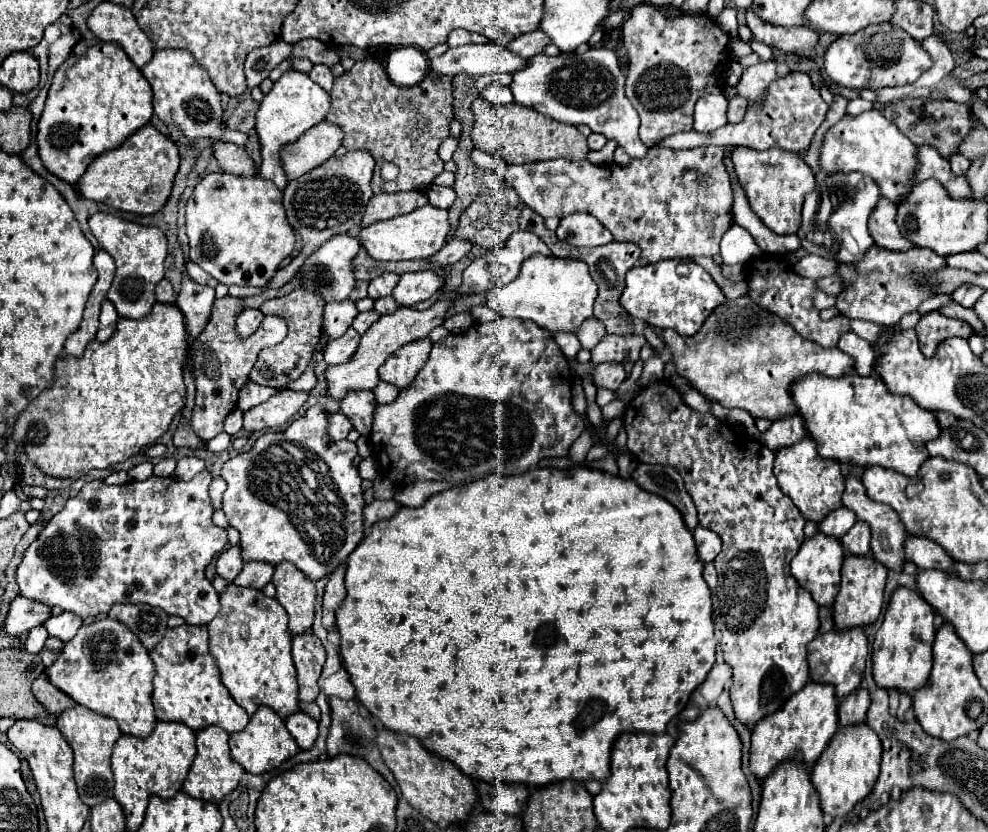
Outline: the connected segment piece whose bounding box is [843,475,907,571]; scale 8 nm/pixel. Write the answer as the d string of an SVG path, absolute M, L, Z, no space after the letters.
M853 475L845 477L843 507L851 509L857 515L859 521L865 521L865 523L871 525L871 533L873 533L873 537L871 537L871 551L873 551L873 557L877 561L881 561L887 569L901 571L901 565L903 565L903 549L901 549L901 545L903 545L903 539L907 537L907 531L905 531L903 523L901 523L901 519L897 517L897 513L891 507L883 505L883 503L871 501L867 497L865 489L863 489L863 483L857 477L853 477Z

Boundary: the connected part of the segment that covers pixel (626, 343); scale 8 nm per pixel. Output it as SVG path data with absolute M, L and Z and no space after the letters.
M607 333L595 349L591 349L591 363L599 365L605 361L617 361L617 363L627 363L627 361L637 361L639 359L639 349L645 345L645 337L637 333L629 333L627 337Z

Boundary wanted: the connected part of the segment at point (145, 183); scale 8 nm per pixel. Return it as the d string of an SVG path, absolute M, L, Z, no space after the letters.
M145 125L133 133L121 147L101 153L79 181L79 191L85 199L105 203L137 215L157 213L173 187L173 177L179 167L179 151L173 141L159 133L153 125Z

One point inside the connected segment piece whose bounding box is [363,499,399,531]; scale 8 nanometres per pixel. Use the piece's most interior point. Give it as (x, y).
(378, 509)

